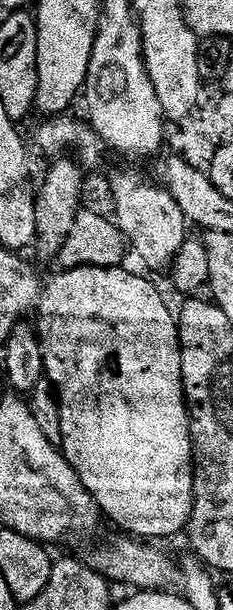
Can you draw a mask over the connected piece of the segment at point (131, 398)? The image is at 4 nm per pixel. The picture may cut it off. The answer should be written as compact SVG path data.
M85 266L85 282L81 282L81 366L57 366L57 378L51 383L61 401L61 434L65 437L63 453L75 468L79 480L97 501L97 508L106 519L118 526L118 531L142 540L169 538L186 529L193 511L193 437L189 427L189 408L183 384L181 332L178 319L169 311L165 298L145 278L116 266Z

